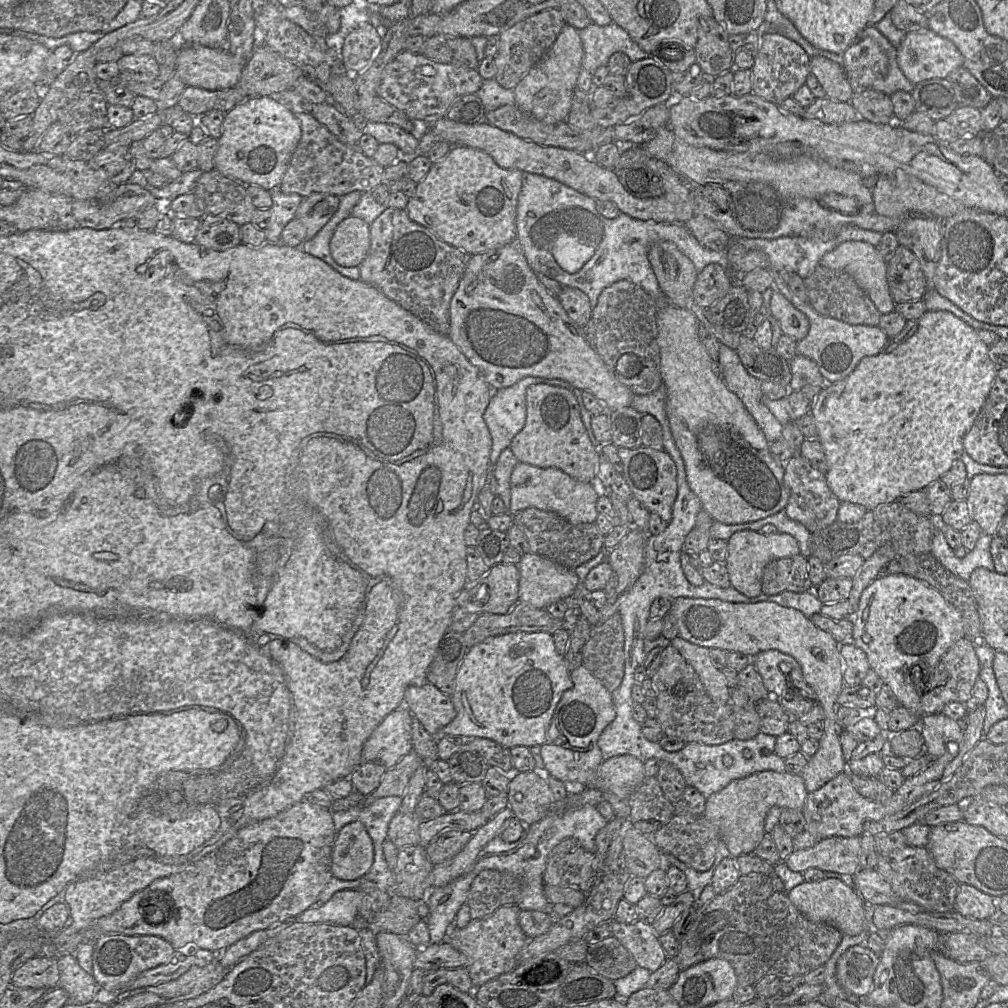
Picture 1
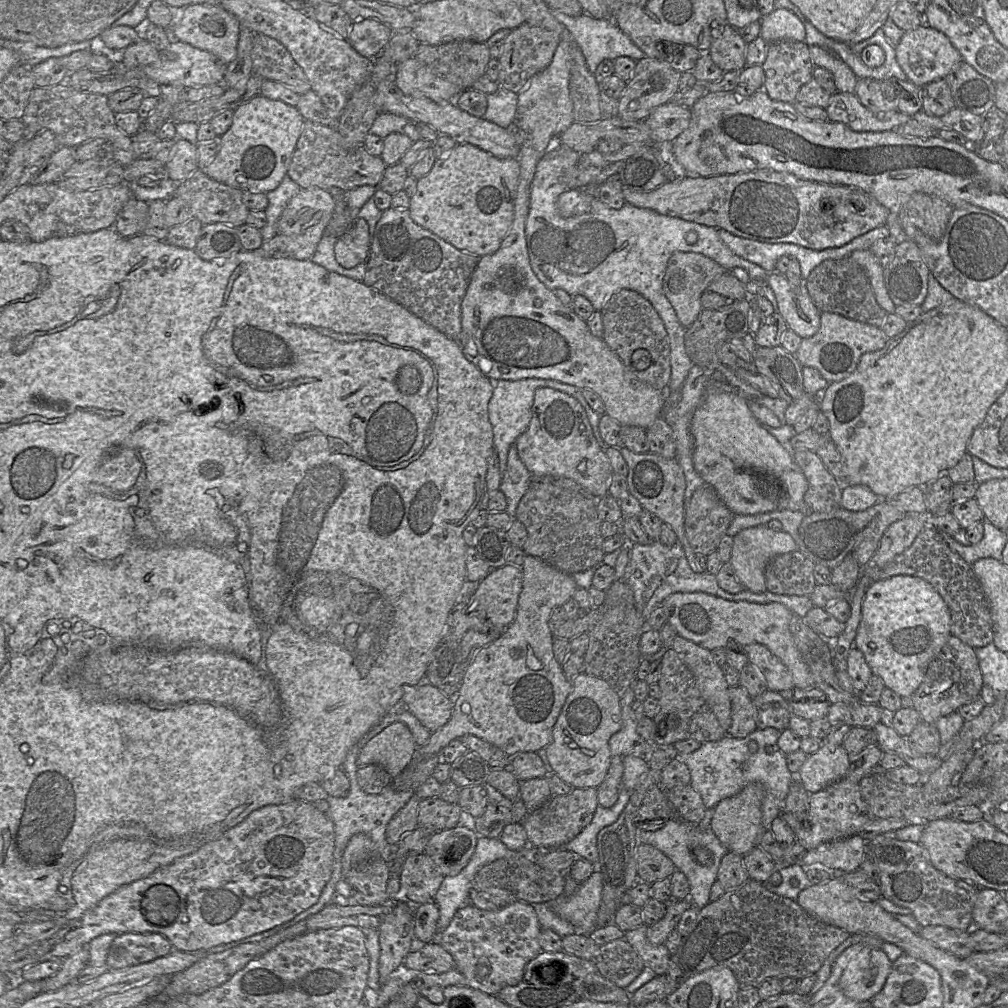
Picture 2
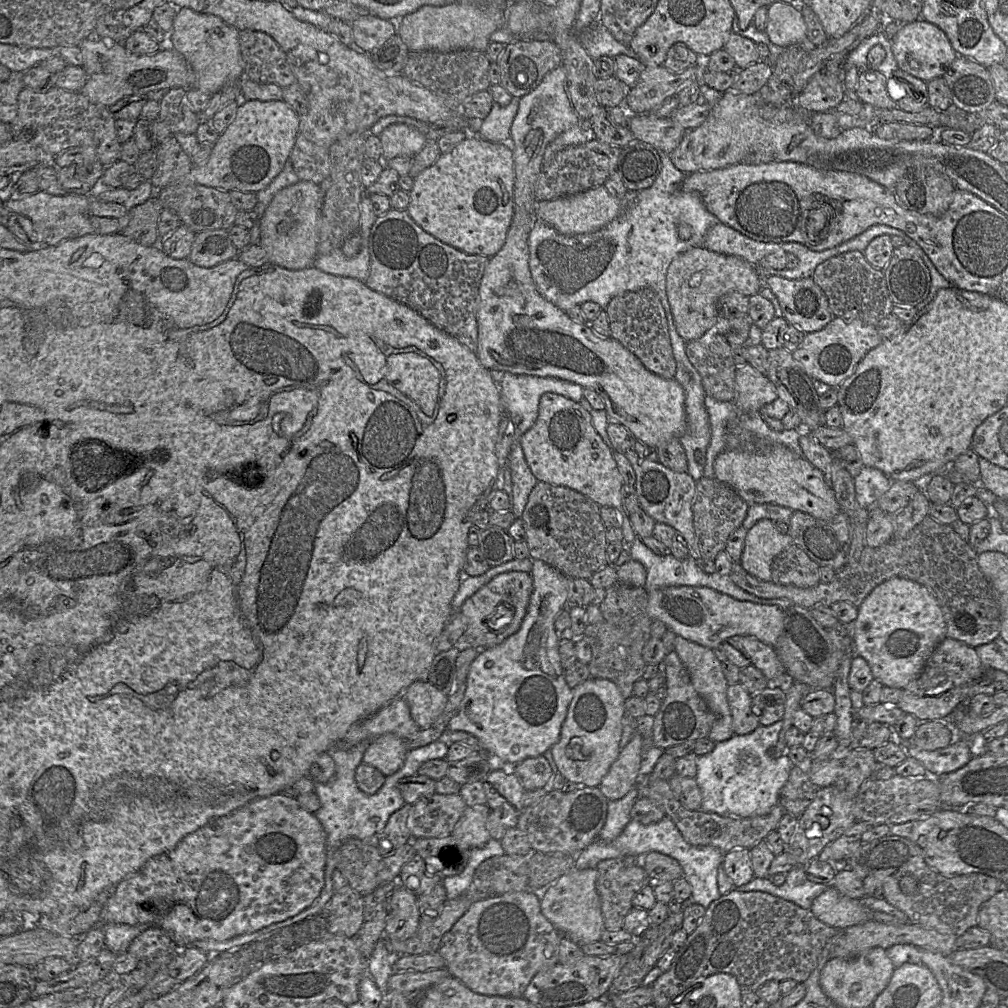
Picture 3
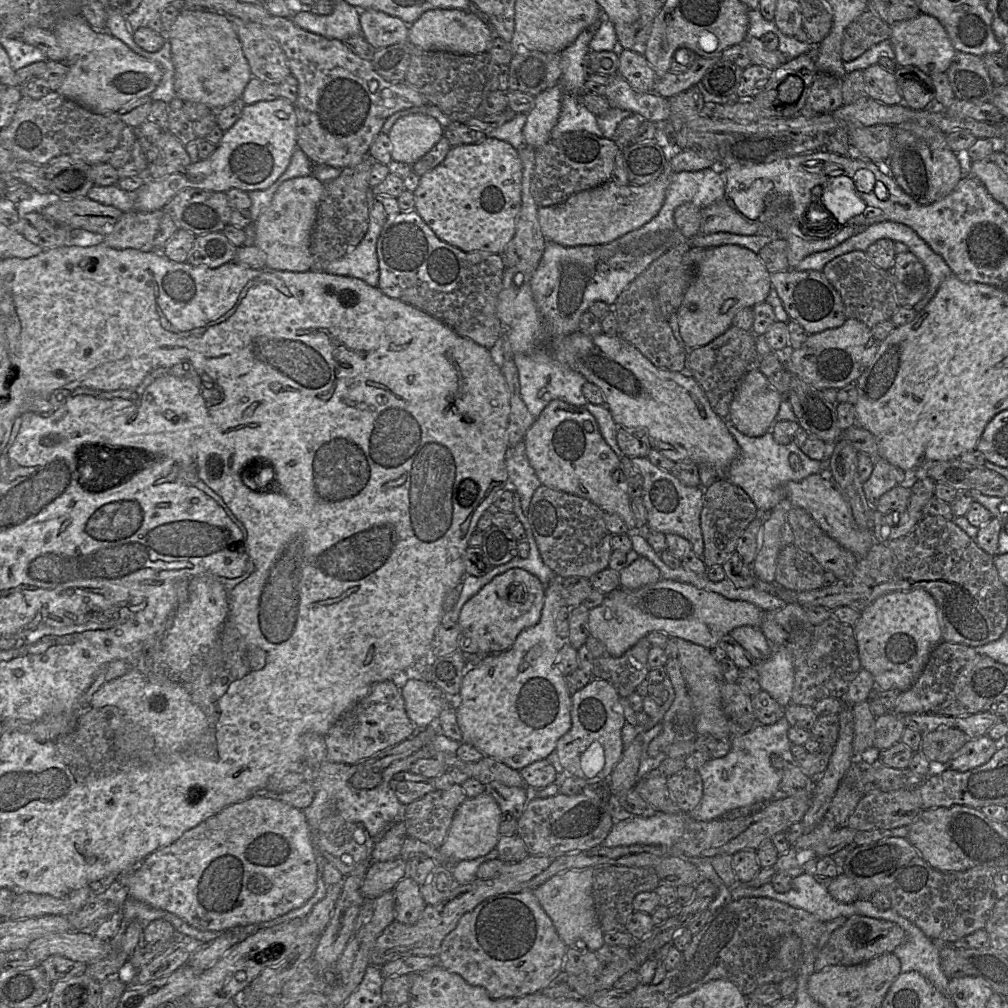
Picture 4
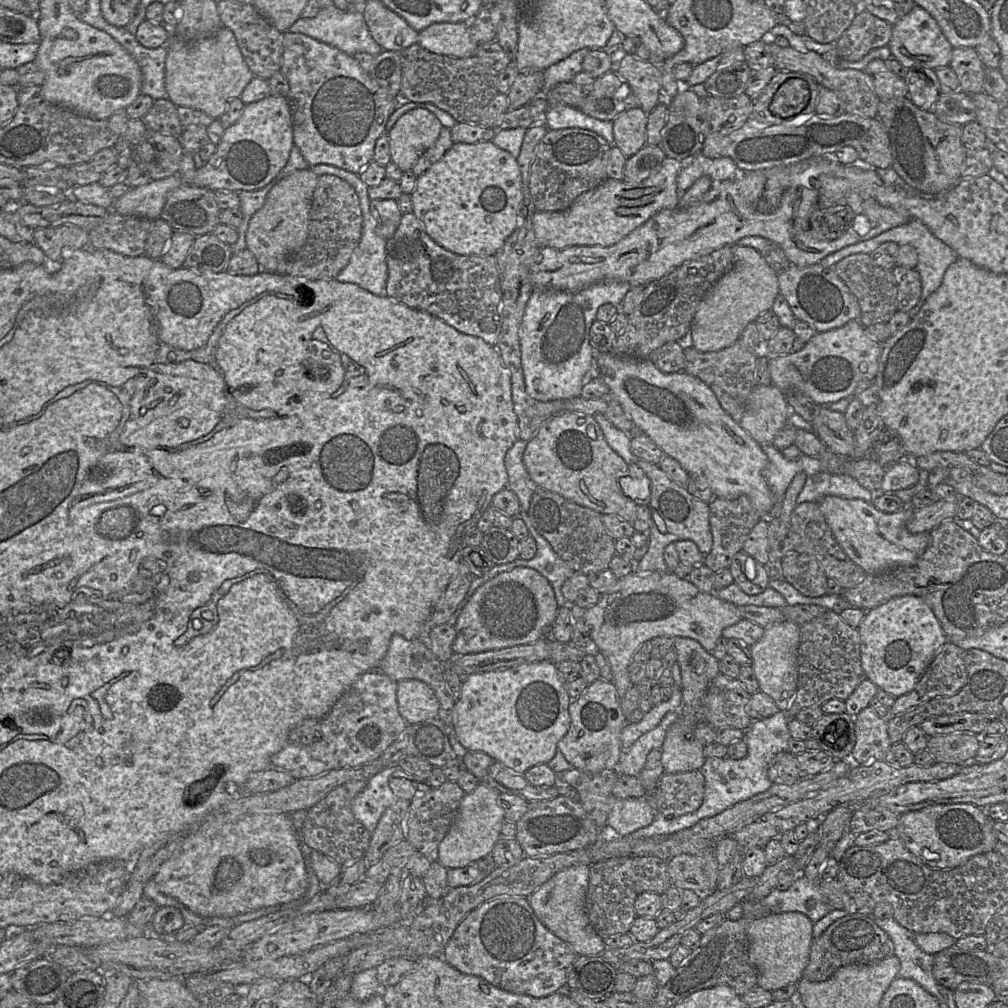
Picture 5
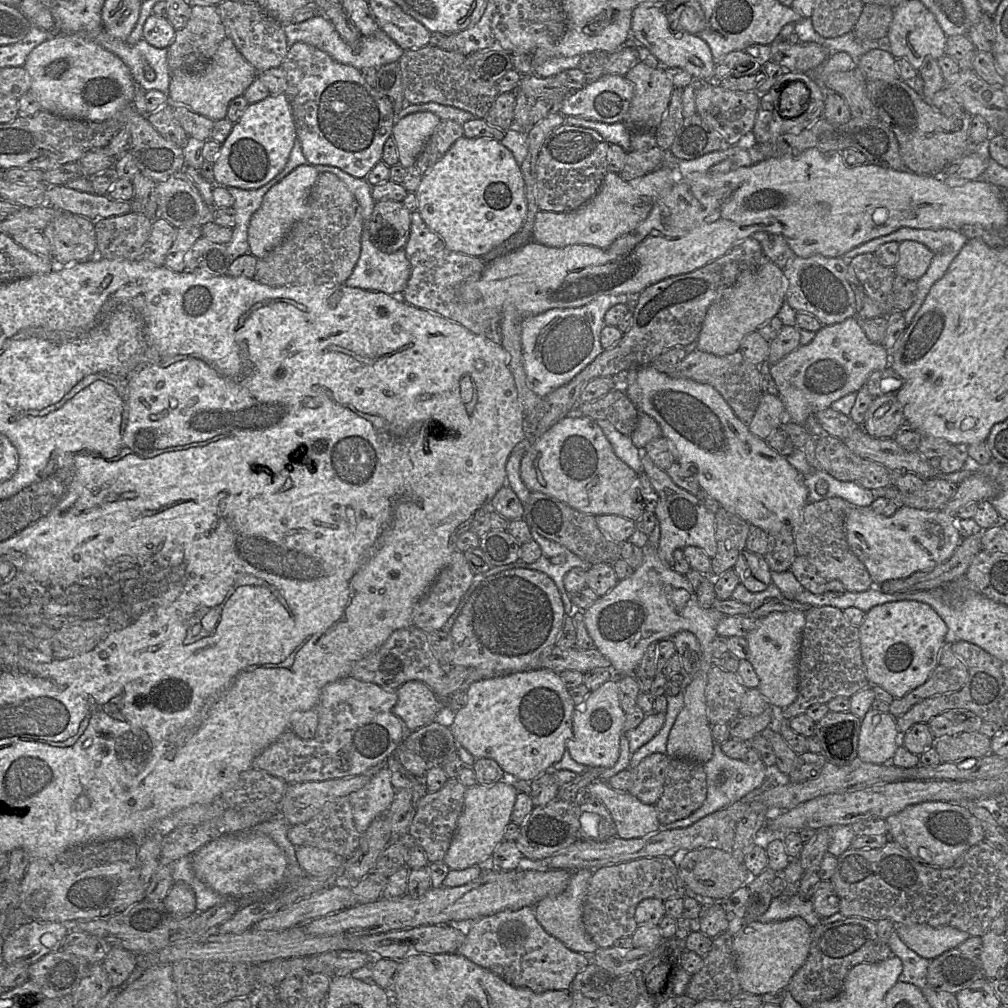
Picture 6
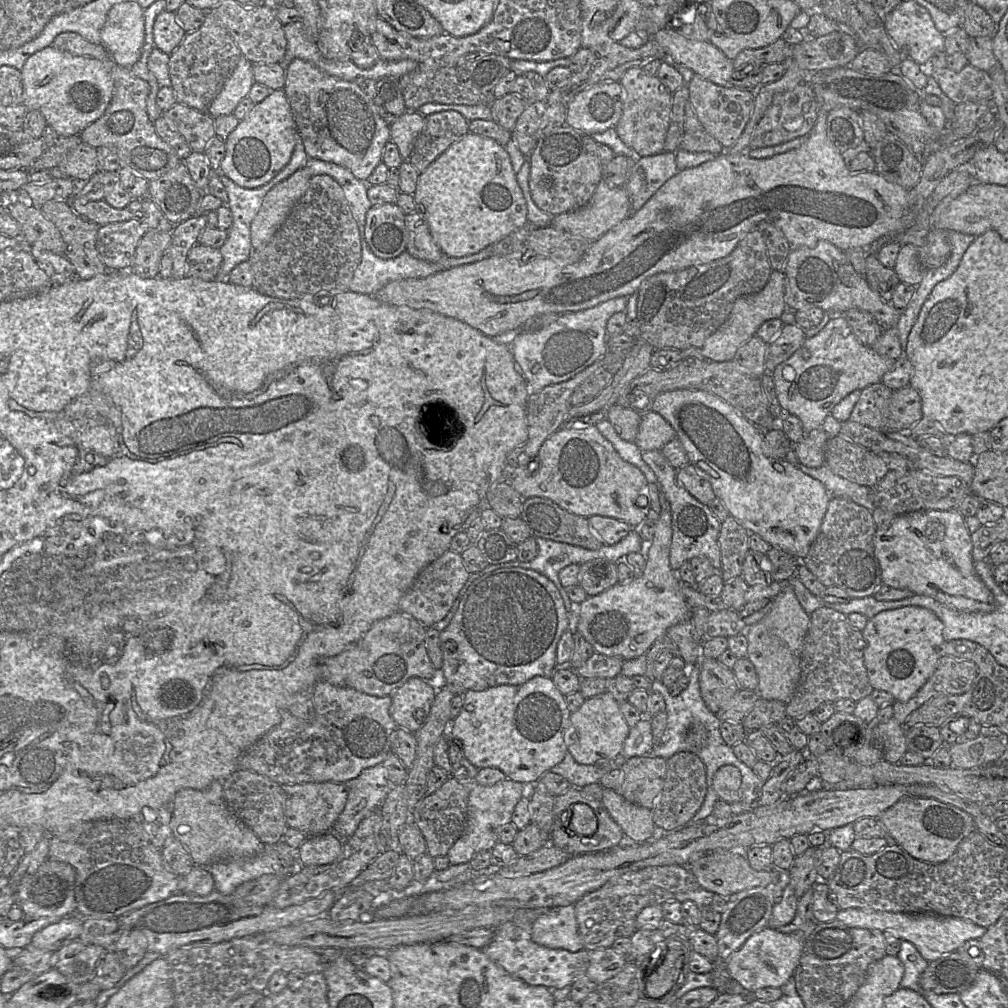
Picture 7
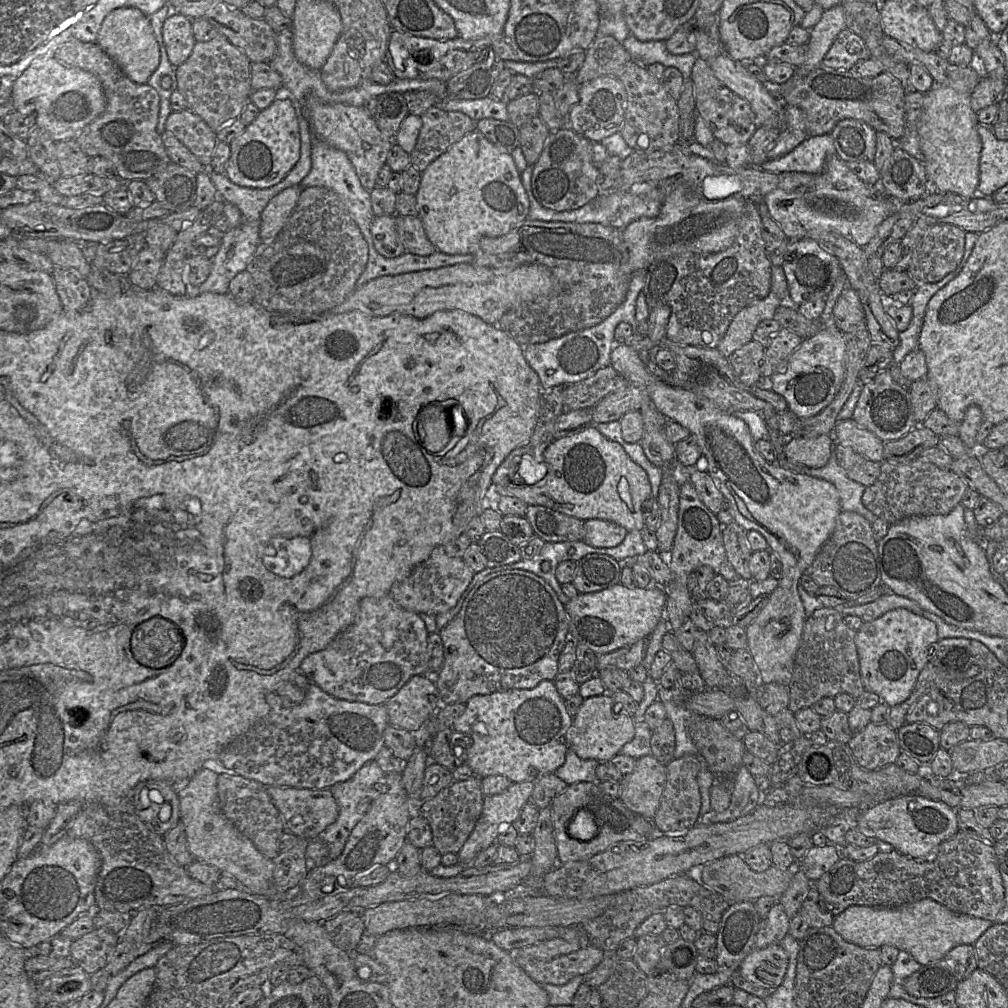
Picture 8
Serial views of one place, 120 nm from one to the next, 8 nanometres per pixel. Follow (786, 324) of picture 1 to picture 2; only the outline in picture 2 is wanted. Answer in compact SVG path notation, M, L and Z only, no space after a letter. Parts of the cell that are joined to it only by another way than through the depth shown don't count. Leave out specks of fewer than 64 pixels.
M769 273L766 282L774 293L779 314L788 329L802 339L815 335L820 328L821 312L811 300L804 280L801 285L793 286L785 276Z

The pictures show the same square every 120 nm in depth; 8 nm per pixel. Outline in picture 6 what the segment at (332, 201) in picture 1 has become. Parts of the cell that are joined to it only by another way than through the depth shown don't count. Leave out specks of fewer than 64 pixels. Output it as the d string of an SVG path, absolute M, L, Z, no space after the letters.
M307 163L293 169L267 191L248 226L249 254L261 259L283 241L293 226L305 215L308 196L318 175L315 166Z

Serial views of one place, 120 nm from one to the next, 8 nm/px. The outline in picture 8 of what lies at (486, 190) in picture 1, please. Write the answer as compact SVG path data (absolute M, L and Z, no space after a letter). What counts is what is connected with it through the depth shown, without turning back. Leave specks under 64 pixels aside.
M479 131L463 136L421 172L415 194L417 216L437 251L474 254L483 237L499 237L528 213L529 201L510 154L502 152Z

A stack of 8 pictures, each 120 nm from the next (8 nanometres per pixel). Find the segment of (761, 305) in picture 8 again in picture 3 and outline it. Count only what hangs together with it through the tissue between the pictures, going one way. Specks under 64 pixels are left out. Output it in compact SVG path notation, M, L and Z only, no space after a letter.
M692 247L679 254L669 265L666 274L666 295L673 315L676 330L685 342L699 339L717 321L719 314L716 309L718 299L730 292L737 291L748 297L760 291L758 267L744 259L710 251L704 247Z

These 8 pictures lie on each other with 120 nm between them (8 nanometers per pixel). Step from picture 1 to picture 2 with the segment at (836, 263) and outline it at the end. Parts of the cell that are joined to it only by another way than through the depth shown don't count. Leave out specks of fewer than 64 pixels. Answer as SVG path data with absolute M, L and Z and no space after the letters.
M865 249L854 250L849 257L865 270L878 304L887 313L893 313L896 306L885 287L884 268L881 266L875 255L870 249Z

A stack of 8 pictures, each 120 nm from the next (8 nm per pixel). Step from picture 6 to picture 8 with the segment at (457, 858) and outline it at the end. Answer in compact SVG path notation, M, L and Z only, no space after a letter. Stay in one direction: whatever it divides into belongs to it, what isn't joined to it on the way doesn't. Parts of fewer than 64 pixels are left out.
M519 782L503 792L484 797L482 812L470 836L457 853L459 864L471 865L475 856L496 843L500 830L512 824L523 806L531 799L534 783Z

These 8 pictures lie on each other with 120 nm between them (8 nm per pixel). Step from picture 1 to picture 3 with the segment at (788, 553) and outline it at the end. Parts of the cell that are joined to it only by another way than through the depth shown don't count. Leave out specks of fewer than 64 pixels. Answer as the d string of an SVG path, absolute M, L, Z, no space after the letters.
M761 520L748 530L739 563L756 578L771 582L774 559L793 544L791 536L779 532L774 521Z

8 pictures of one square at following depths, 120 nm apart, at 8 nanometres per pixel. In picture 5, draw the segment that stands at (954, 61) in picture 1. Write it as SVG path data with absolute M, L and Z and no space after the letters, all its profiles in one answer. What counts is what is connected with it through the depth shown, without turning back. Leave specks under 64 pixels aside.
M915 5L908 14L892 26L889 48L892 57L896 58L904 67L910 69L921 66L936 70L949 66L953 47L944 36L937 21L925 9Z

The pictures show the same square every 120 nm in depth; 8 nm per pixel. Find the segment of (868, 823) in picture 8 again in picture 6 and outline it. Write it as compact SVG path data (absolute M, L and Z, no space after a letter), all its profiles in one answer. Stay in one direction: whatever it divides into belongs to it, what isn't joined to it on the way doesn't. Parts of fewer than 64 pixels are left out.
M945 801L908 805L886 818L887 832L921 864L949 868L971 846L985 840L980 821L967 808Z

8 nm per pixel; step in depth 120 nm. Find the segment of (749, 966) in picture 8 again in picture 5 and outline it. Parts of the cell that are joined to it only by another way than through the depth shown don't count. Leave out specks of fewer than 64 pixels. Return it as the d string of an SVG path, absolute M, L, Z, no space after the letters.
M801 912L771 913L754 920L748 927L748 955L757 975L757 985L773 991L802 978L807 966L813 939L814 923Z

